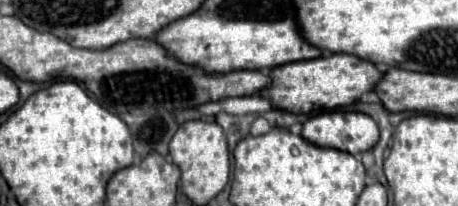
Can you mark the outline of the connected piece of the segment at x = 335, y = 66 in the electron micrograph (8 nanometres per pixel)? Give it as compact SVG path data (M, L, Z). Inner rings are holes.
M323 54L315 60L289 62L271 68L271 84L259 92L261 98L269 100L273 110L291 114L319 114L325 110L353 104L363 92L369 92L381 78L375 64L365 62L351 54Z

